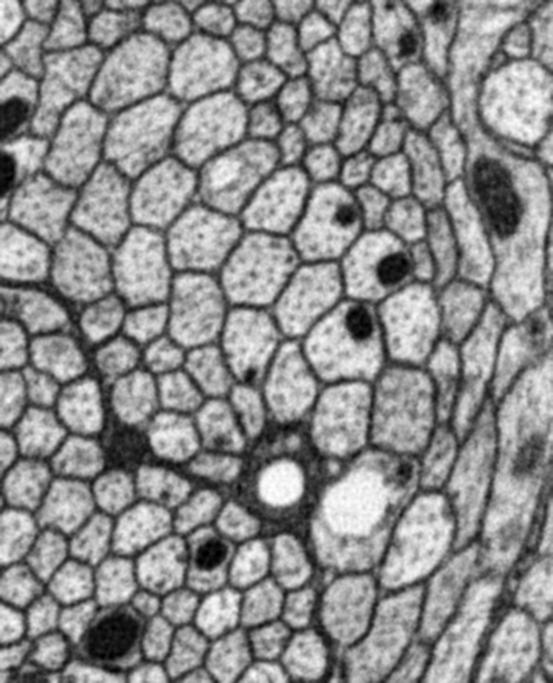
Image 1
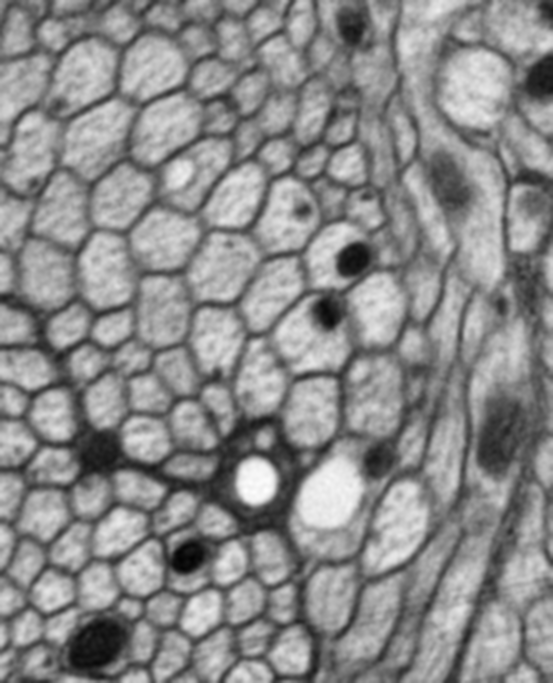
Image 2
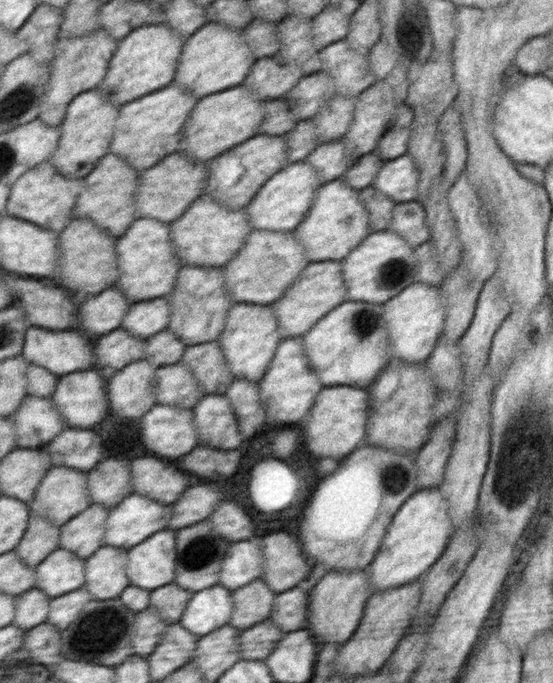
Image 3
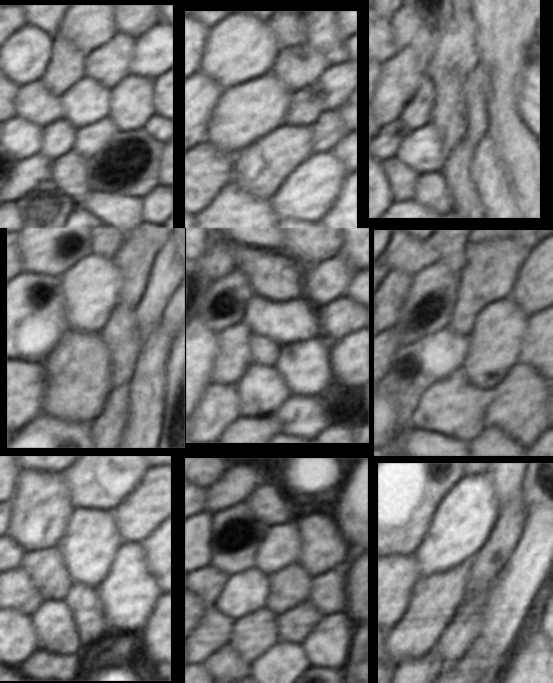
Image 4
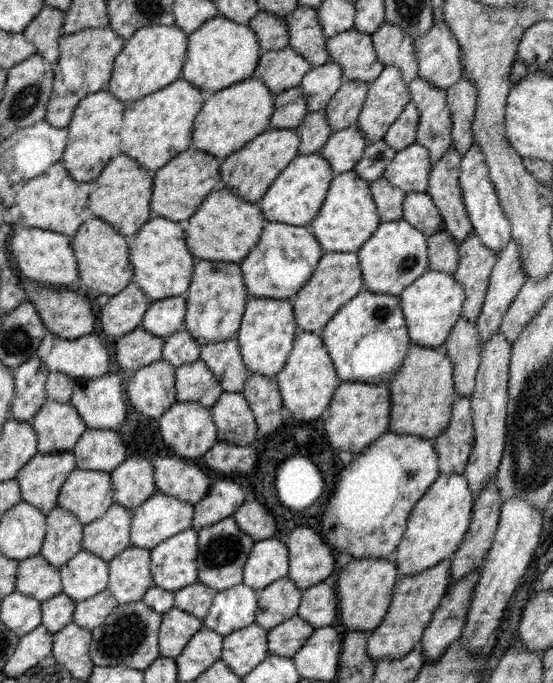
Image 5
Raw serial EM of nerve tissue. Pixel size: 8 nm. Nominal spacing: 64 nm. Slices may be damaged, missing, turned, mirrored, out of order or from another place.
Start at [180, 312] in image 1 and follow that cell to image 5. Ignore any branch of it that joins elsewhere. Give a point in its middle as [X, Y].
[217, 298]

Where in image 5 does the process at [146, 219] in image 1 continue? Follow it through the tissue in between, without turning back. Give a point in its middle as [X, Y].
[180, 187]

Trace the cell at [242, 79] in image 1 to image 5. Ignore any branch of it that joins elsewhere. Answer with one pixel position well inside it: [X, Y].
[281, 70]

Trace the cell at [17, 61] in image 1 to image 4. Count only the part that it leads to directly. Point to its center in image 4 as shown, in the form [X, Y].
[451, 237]

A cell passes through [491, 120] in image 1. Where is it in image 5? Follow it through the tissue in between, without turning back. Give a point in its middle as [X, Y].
[544, 117]

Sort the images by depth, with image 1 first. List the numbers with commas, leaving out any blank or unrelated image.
1, 2, 3, 4, 5

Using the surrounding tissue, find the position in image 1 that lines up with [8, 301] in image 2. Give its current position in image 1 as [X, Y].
[48, 289]

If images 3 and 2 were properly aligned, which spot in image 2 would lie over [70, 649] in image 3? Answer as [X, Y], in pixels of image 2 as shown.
[73, 664]

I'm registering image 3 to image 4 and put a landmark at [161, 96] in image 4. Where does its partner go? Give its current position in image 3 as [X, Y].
[138, 566]

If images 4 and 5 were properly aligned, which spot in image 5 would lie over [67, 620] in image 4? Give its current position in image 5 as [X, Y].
[242, 413]

